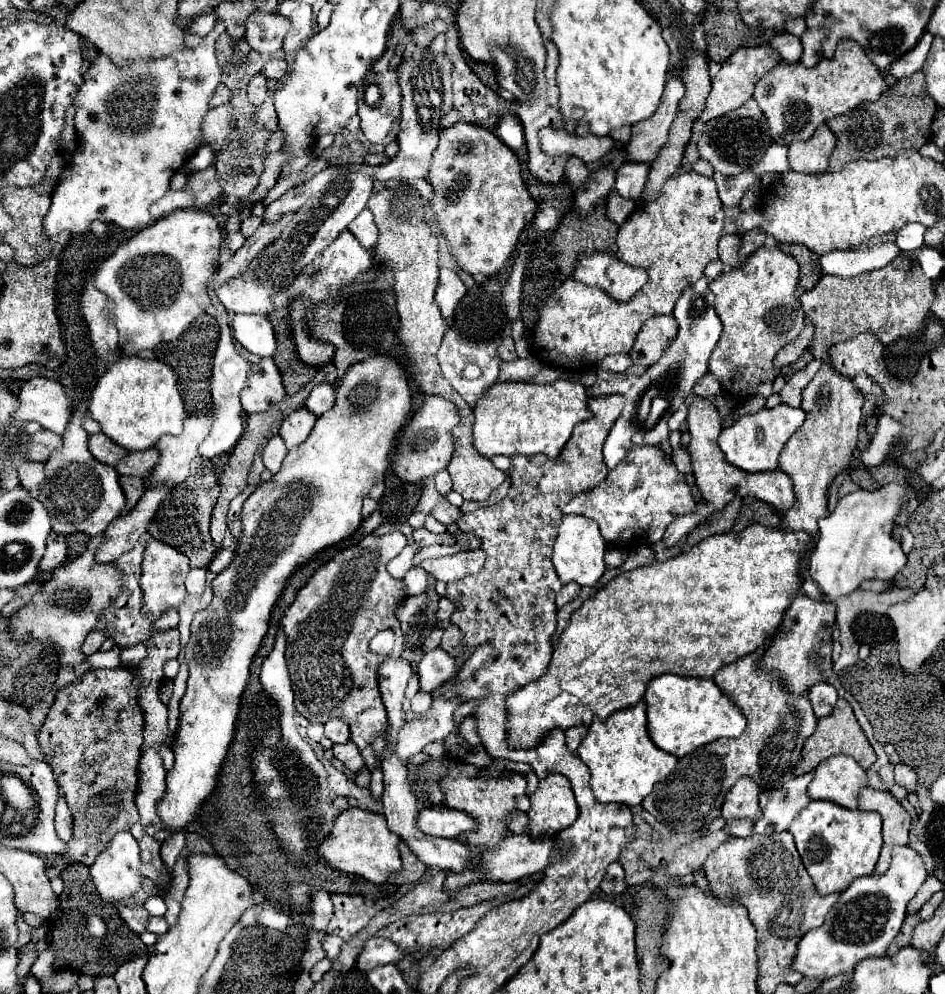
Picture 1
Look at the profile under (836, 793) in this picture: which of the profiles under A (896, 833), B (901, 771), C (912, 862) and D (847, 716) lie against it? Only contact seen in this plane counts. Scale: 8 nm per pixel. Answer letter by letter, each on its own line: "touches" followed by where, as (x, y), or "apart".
A: touches (858, 795)
B: apart
C: apart
D: touches (842, 755)

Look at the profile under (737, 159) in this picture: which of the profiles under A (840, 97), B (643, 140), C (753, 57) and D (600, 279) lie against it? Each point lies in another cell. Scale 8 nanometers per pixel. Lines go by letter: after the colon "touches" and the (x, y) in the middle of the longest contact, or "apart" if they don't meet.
A: touches (765, 119)
B: apart
C: touches (730, 110)
D: apart

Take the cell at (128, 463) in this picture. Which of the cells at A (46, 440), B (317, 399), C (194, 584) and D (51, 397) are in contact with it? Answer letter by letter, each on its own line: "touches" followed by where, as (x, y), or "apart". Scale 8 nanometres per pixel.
A: apart
B: apart
C: apart
D: apart

